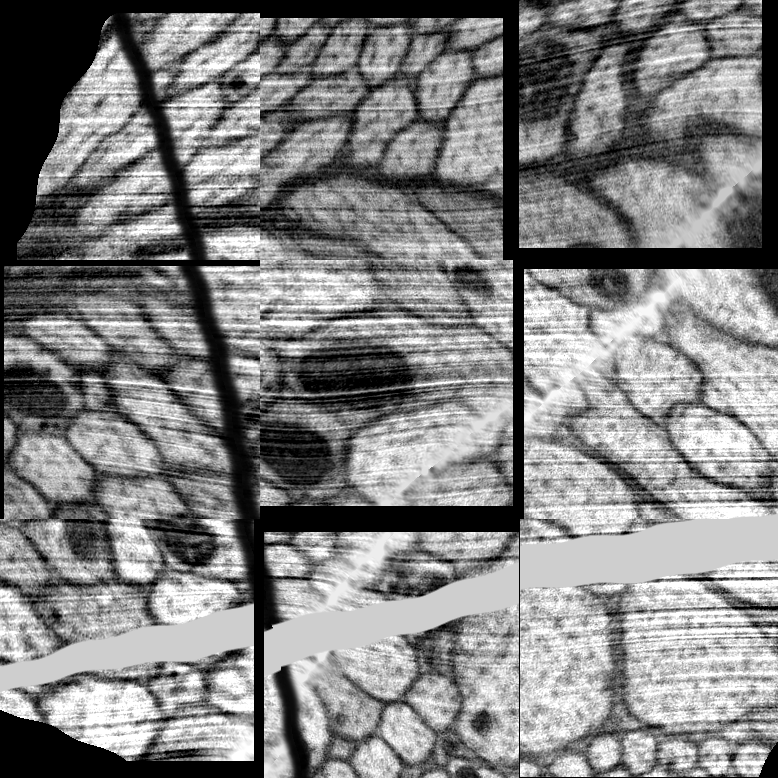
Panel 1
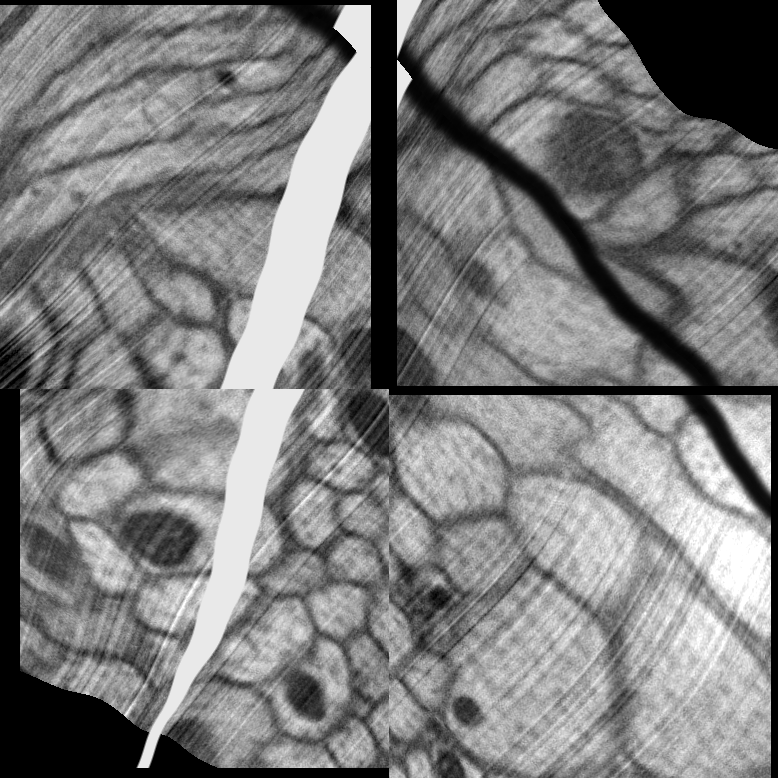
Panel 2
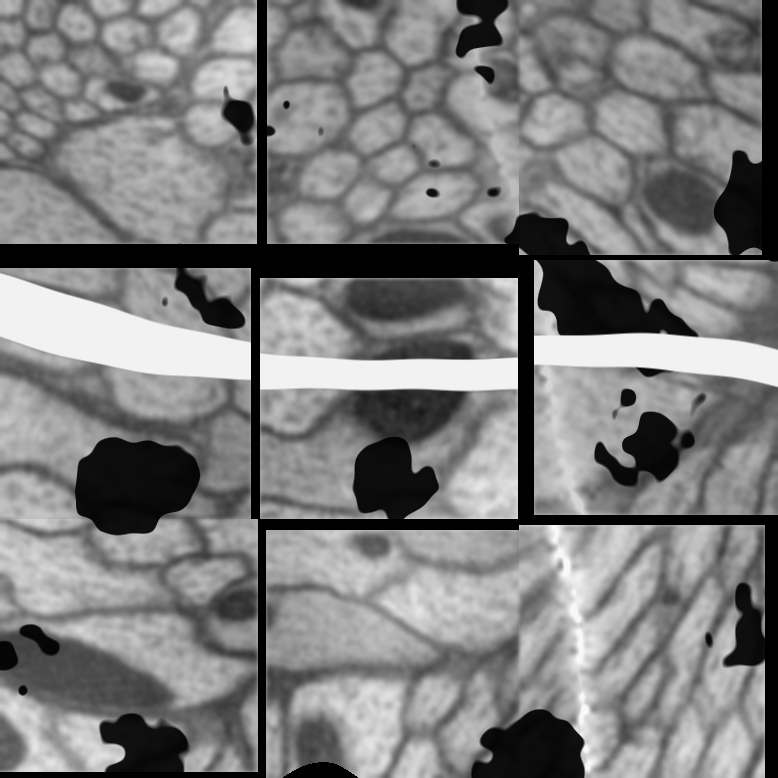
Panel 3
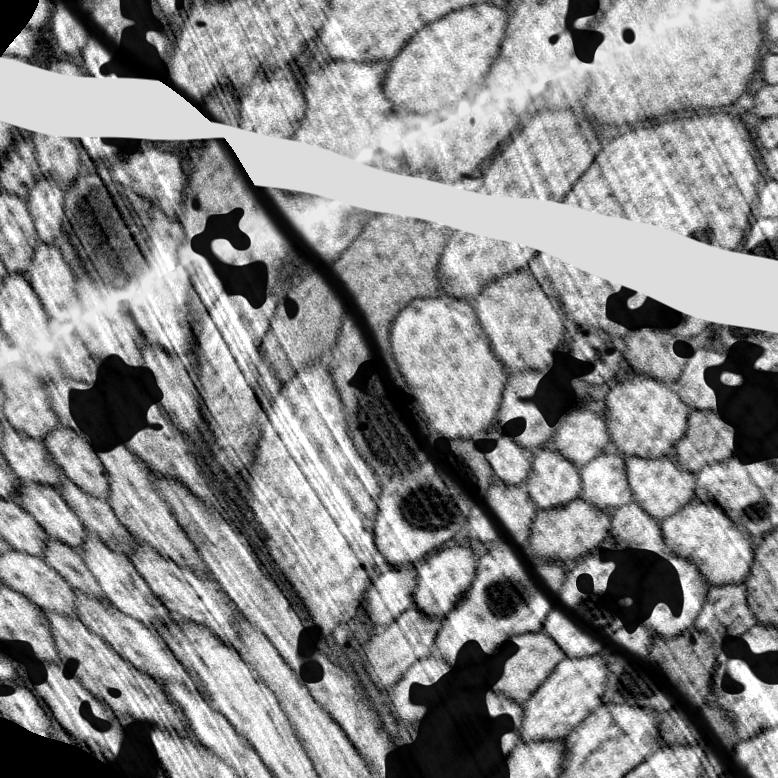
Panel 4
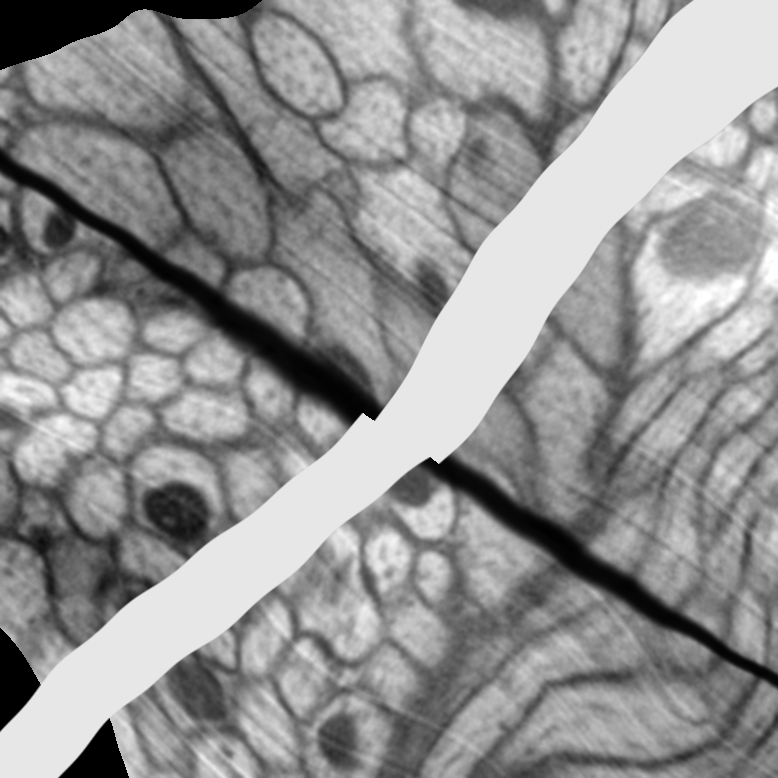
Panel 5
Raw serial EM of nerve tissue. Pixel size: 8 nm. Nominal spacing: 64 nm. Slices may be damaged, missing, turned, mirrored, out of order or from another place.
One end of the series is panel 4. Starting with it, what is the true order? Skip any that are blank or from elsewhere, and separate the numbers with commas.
4, 5, 2, 1, 3

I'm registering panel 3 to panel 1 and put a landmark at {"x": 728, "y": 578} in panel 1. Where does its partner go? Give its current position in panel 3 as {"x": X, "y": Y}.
{"x": 8, "y": 393}

